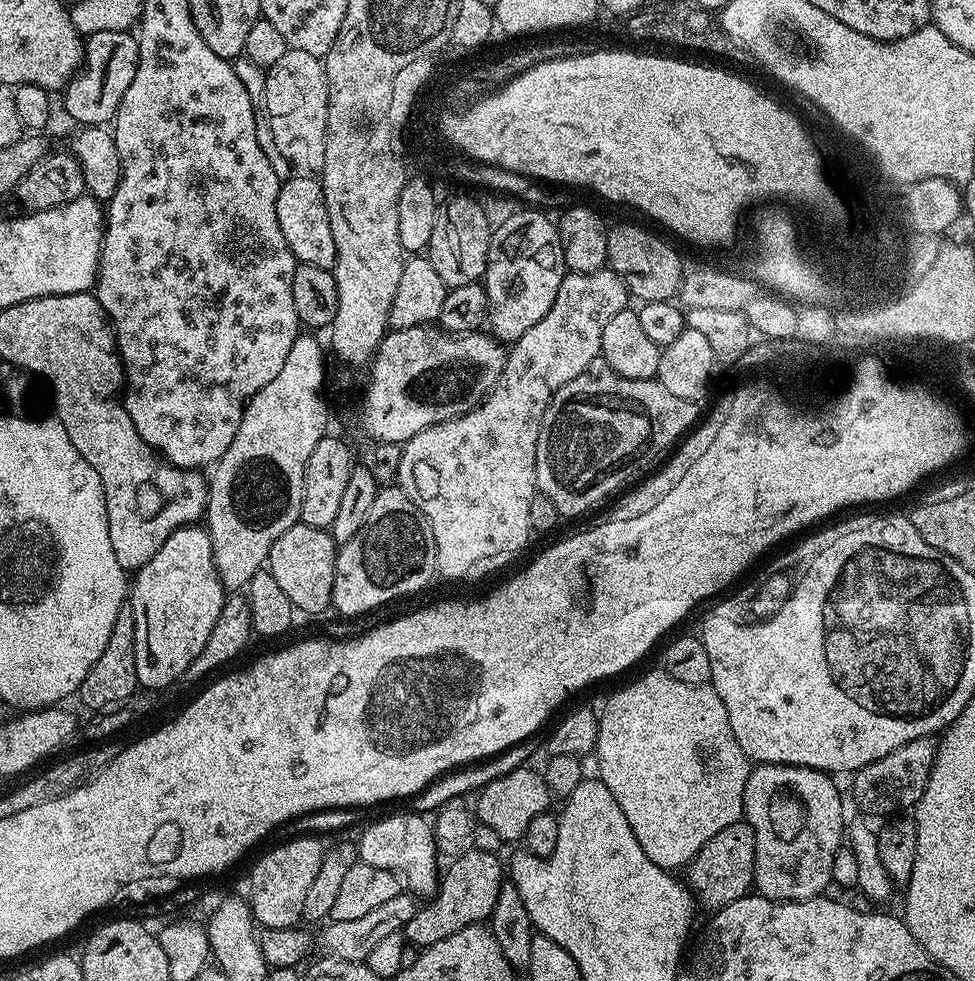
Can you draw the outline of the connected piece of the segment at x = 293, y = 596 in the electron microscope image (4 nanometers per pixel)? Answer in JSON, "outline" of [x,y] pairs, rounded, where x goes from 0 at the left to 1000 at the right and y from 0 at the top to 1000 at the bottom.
{"outline":[[[310,533],[297,536],[297,540],[288,544],[285,552],[277,557],[273,576],[275,583],[281,585],[286,599],[292,603],[293,610],[297,610],[305,625],[313,624],[316,628],[324,628],[327,624],[337,623],[343,601],[346,562],[347,556],[342,550],[339,541]]]}

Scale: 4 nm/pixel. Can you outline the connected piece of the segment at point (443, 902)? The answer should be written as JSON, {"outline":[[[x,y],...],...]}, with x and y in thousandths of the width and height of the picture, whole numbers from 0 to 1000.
{"outline":[[[488,862],[483,869],[467,874],[461,880],[464,882],[454,886],[449,908],[440,916],[444,917],[416,940],[412,953],[424,967],[437,967],[445,960],[462,956],[462,952],[470,952],[478,944],[496,942],[504,935],[507,919],[511,919],[511,907],[519,900],[519,885],[507,870],[495,869],[493,864]]]}

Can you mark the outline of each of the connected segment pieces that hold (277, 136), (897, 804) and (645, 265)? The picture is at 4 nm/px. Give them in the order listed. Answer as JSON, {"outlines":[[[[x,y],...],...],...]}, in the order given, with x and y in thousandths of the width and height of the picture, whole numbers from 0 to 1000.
{"outlines":[[[[295,50],[279,69],[274,70],[269,105],[284,155],[305,169],[302,171],[305,178],[327,180],[333,168],[333,135],[337,114],[336,81],[331,62],[314,52]]],[[[959,749],[943,750],[937,752],[937,756],[929,756],[913,765],[909,773],[901,773],[901,777],[892,777],[892,781],[880,784],[873,795],[874,811],[878,814],[879,822],[883,824],[882,828],[890,834],[895,834],[894,832],[915,834],[938,825],[939,819],[950,805],[950,797],[960,776],[961,761],[962,754]]],[[[636,228],[625,231],[622,247],[624,260],[623,272],[633,277],[640,285],[645,299],[653,302],[653,307],[689,306],[697,297],[697,288],[702,286],[704,272],[697,261],[677,241],[655,232],[652,228]]]]}

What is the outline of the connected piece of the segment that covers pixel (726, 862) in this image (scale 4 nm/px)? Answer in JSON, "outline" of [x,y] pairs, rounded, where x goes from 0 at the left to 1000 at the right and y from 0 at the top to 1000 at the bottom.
{"outline":[[[765,838],[745,842],[737,850],[732,850],[724,862],[704,882],[704,900],[710,906],[717,925],[737,928],[757,919],[757,915],[768,912],[773,895],[773,866],[775,855],[773,846]]]}

